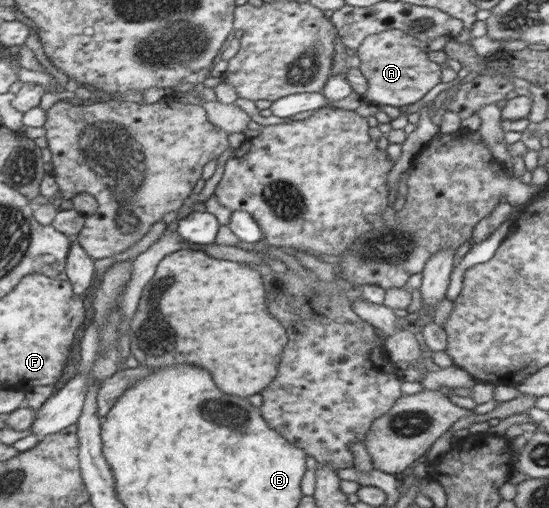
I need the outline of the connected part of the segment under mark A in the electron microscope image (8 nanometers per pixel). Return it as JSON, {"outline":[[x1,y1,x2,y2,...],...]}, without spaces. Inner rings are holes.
{"outline":[[390,29,368,35,356,49,360,59,358,69,364,74,368,88,364,100,380,105,402,107,420,101,434,86,441,83,440,64,428,59,428,50,406,31]]}

